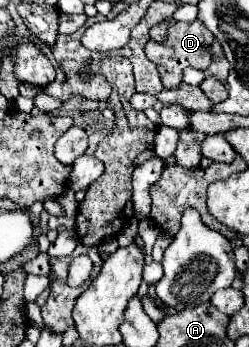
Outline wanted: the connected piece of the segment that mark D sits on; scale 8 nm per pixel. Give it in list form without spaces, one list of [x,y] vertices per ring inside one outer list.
[[[201,20],[175,22],[175,26],[171,26],[171,30],[167,34],[167,42],[159,44],[159,42],[149,40],[147,46],[145,46],[145,52],[147,52],[147,58],[157,64],[163,86],[165,88],[177,88],[181,84],[181,78],[183,78],[183,68],[193,66],[193,68],[205,70],[211,64],[211,44],[213,44],[213,40],[215,40],[213,34],[203,26]]]

